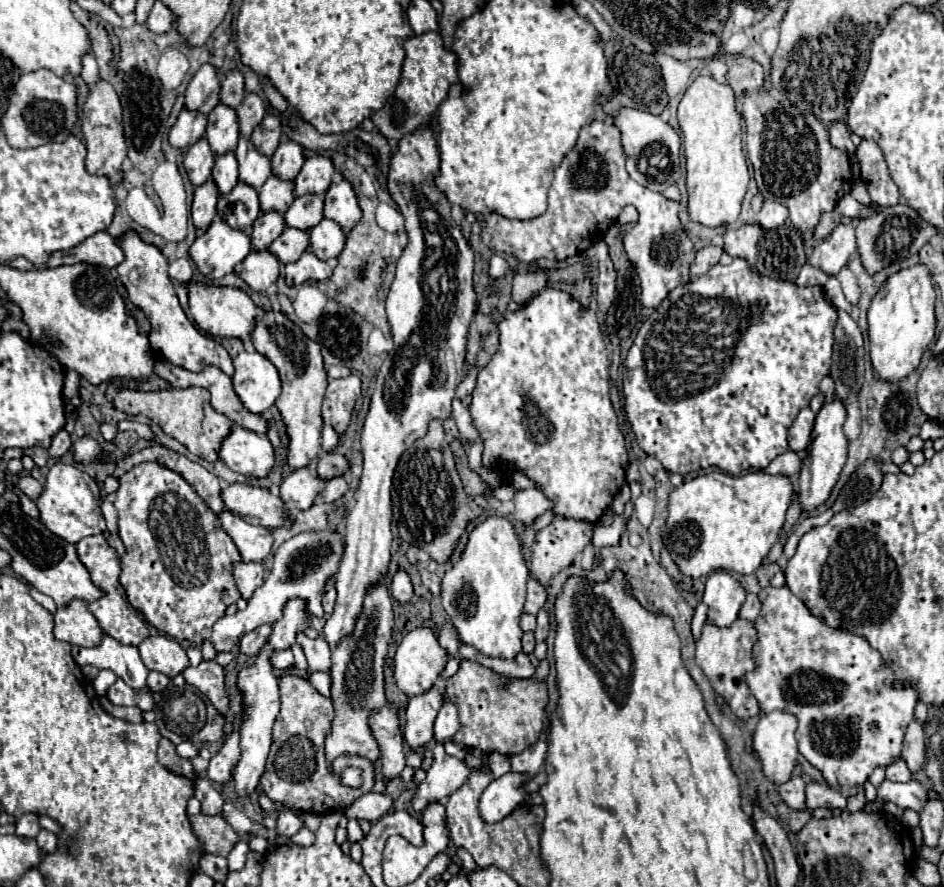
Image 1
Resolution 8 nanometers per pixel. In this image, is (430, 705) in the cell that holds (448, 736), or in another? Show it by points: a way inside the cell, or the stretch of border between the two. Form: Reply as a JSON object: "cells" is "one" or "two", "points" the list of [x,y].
{"cells":"two","points":[[434,740],[434,722],[437,718],[438,712],[440,712],[440,710],[442,709],[442,706],[445,706],[445,699]]}

